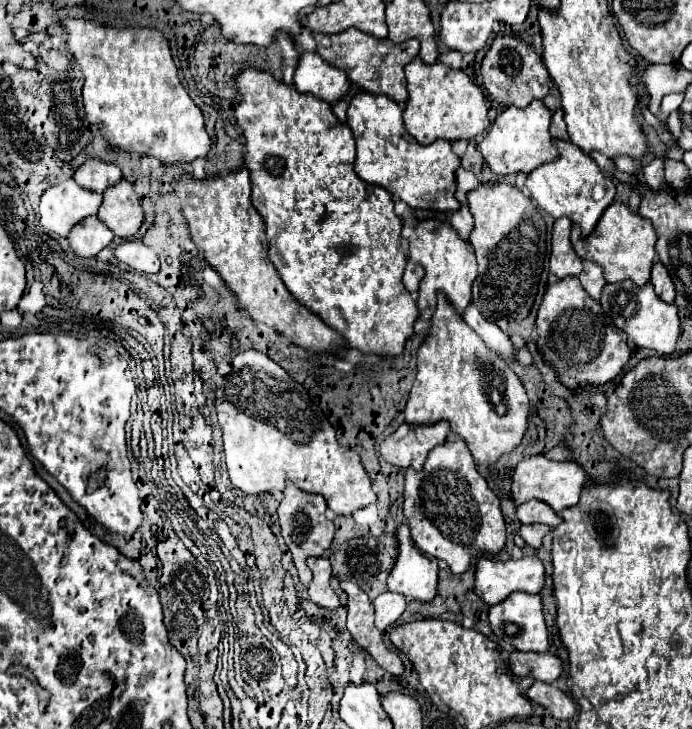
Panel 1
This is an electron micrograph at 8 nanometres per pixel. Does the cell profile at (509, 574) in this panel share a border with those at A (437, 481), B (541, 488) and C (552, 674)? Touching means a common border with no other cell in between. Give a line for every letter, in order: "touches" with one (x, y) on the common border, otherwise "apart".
A: touches (485, 555)
B: apart
C: apart

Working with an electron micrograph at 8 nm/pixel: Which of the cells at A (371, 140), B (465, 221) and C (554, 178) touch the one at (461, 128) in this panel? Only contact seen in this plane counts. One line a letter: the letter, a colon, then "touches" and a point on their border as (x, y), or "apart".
A: touches (415, 138)
B: apart
C: apart

